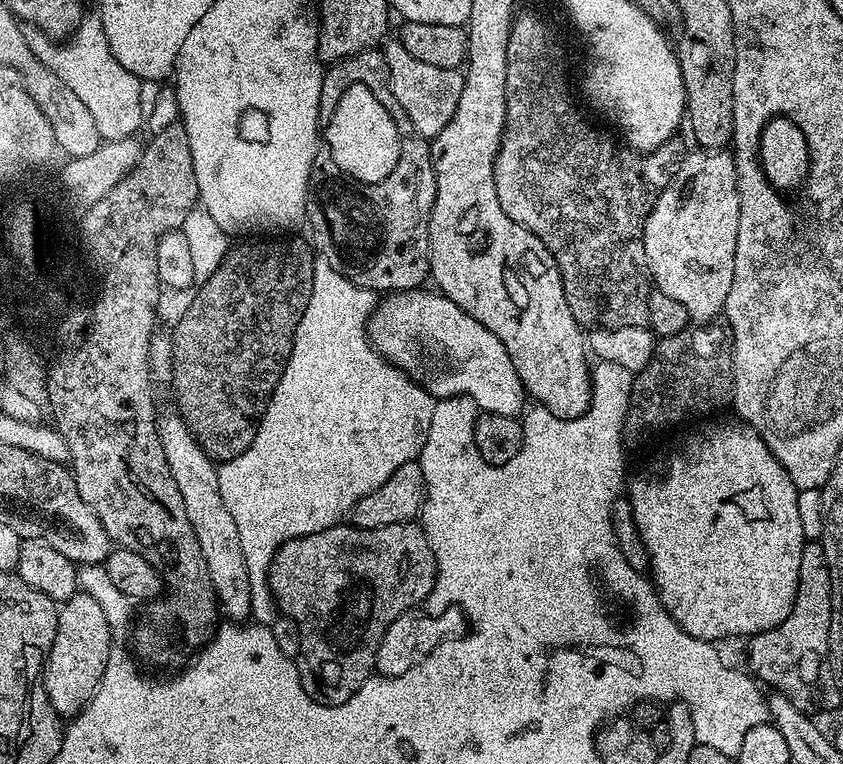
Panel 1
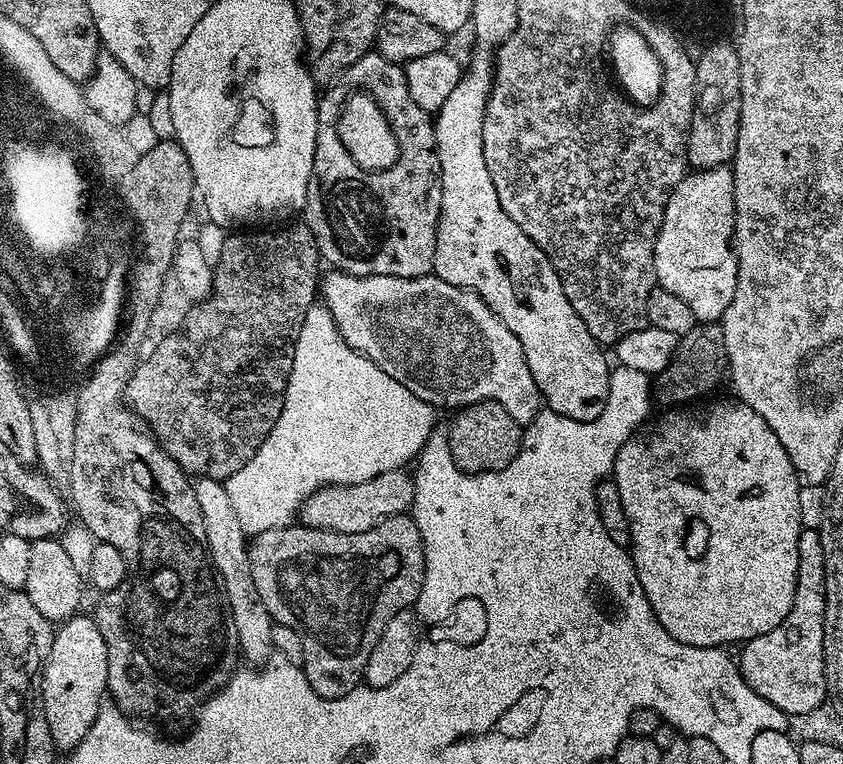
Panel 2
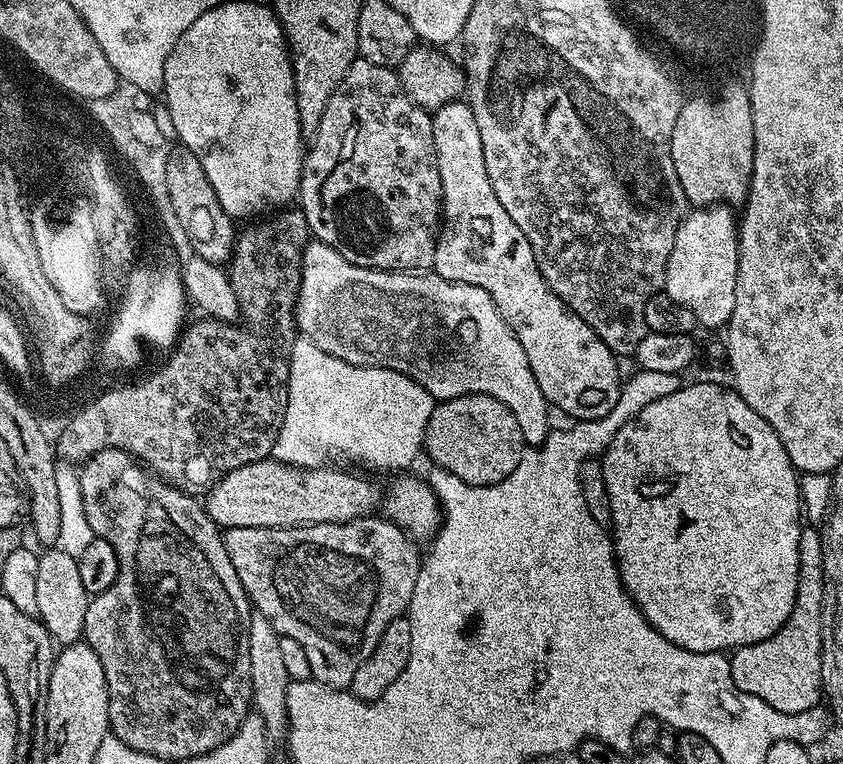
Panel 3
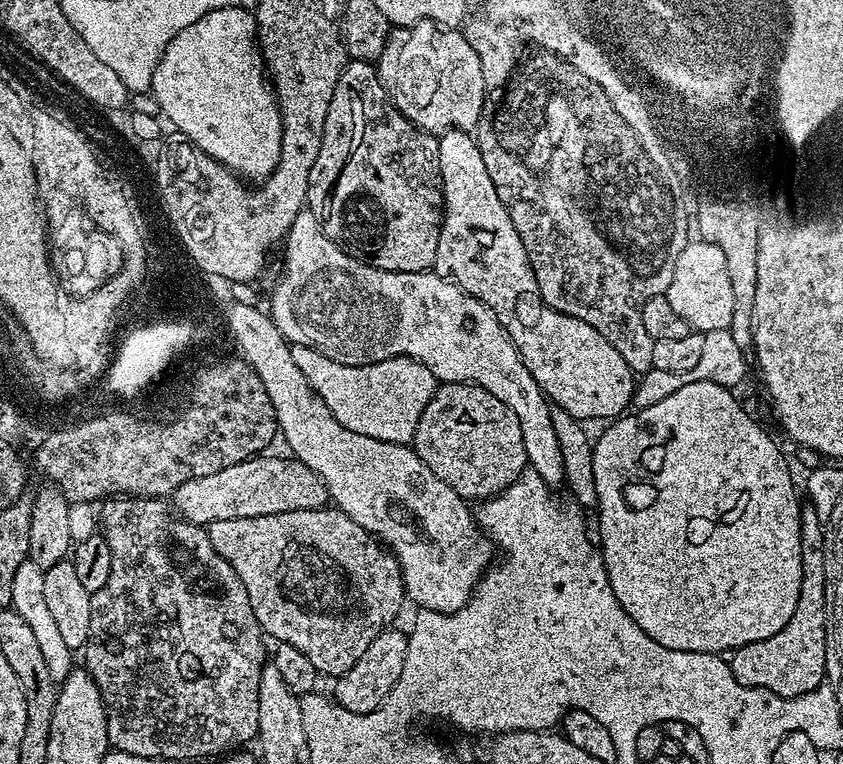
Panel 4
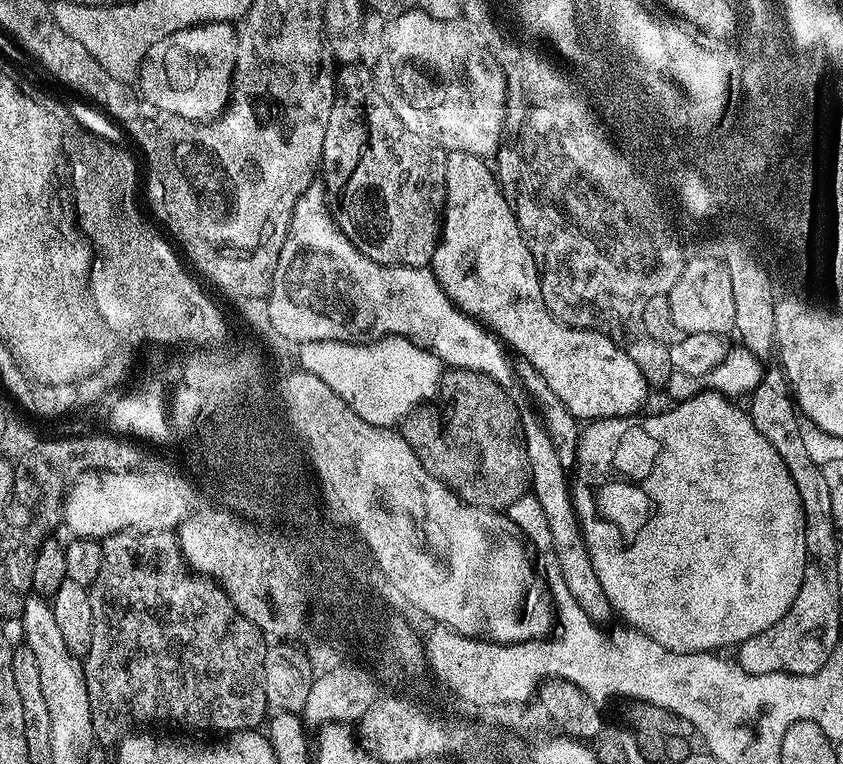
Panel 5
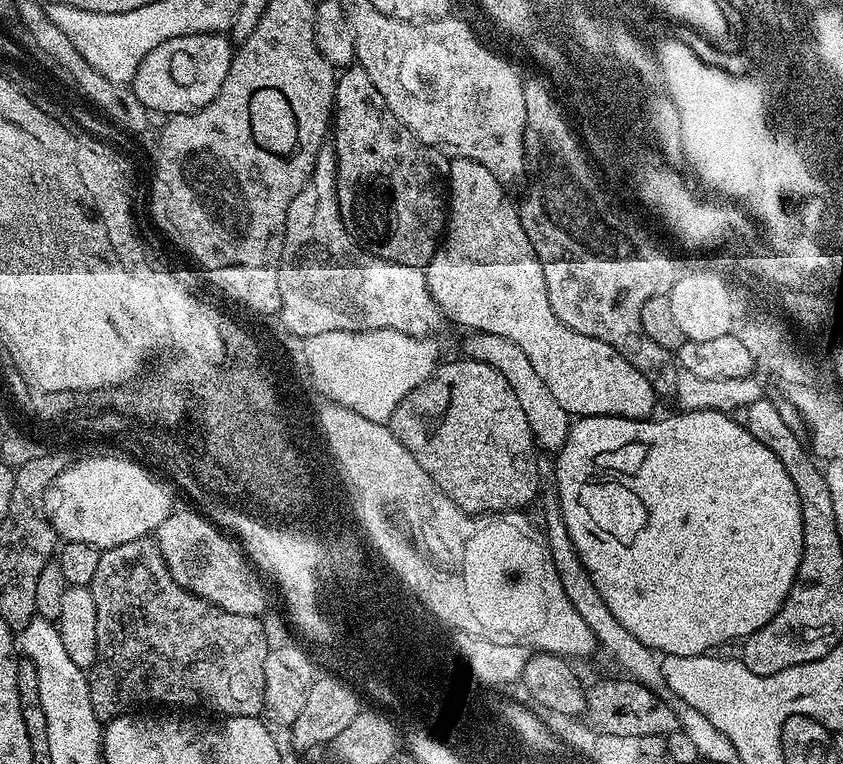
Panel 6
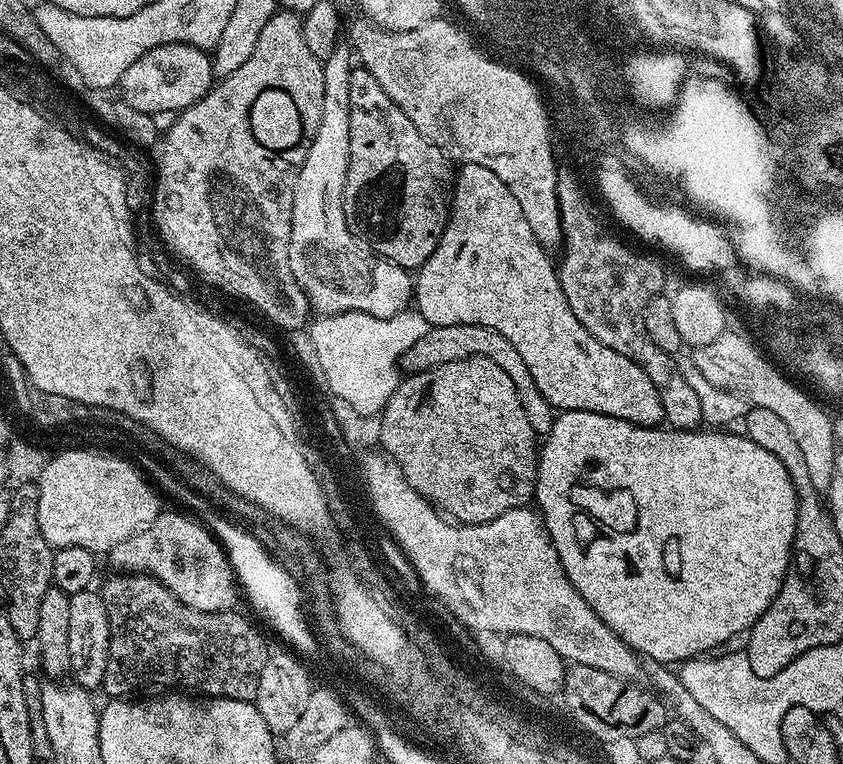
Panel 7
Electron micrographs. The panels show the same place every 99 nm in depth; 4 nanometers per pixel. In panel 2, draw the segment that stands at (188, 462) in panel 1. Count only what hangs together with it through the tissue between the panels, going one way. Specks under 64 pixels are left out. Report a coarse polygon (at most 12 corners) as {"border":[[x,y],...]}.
{"border":[[195,481],[208,553],[240,655],[274,655],[274,621],[254,586],[249,537],[221,481]]}

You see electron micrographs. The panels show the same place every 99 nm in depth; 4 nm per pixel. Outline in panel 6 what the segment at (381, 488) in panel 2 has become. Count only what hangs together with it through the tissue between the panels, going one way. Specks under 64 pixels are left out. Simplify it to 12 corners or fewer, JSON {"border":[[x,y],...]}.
{"border":[[122,457],[61,467],[44,512],[61,541],[143,540],[173,490]]}

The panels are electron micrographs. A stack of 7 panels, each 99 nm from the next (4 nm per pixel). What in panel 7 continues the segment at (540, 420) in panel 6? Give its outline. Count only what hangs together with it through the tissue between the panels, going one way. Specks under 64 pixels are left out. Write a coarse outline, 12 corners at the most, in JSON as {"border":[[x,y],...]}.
{"border":[[429,327],[400,358],[408,374],[475,356],[514,382],[537,437],[556,421],[522,354],[498,330]]}

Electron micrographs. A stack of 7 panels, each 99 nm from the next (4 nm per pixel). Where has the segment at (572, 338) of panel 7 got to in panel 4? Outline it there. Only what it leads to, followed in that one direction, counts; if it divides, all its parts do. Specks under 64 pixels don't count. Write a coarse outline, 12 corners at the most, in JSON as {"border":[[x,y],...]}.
{"border":[[475,135],[439,142],[436,275],[495,314],[555,407],[627,413],[631,366],[544,301]]}

